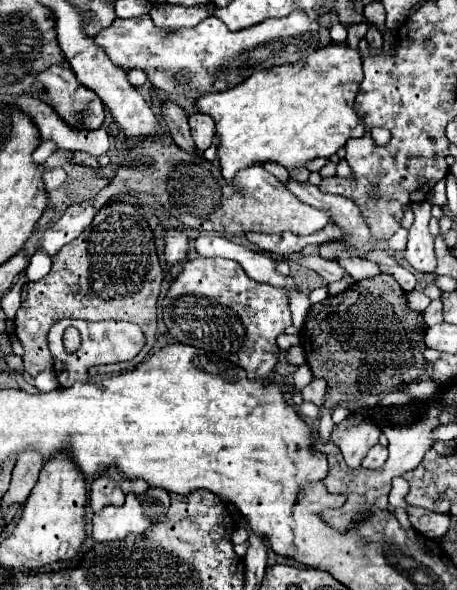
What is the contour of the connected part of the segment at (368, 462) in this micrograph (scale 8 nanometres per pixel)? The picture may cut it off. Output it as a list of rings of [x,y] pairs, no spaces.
[[[376,444],[376,446],[372,446],[372,448],[368,450],[366,458],[362,460],[362,466],[364,466],[364,468],[380,468],[380,466],[384,466],[386,458],[388,458],[388,450],[386,450],[384,446]]]

